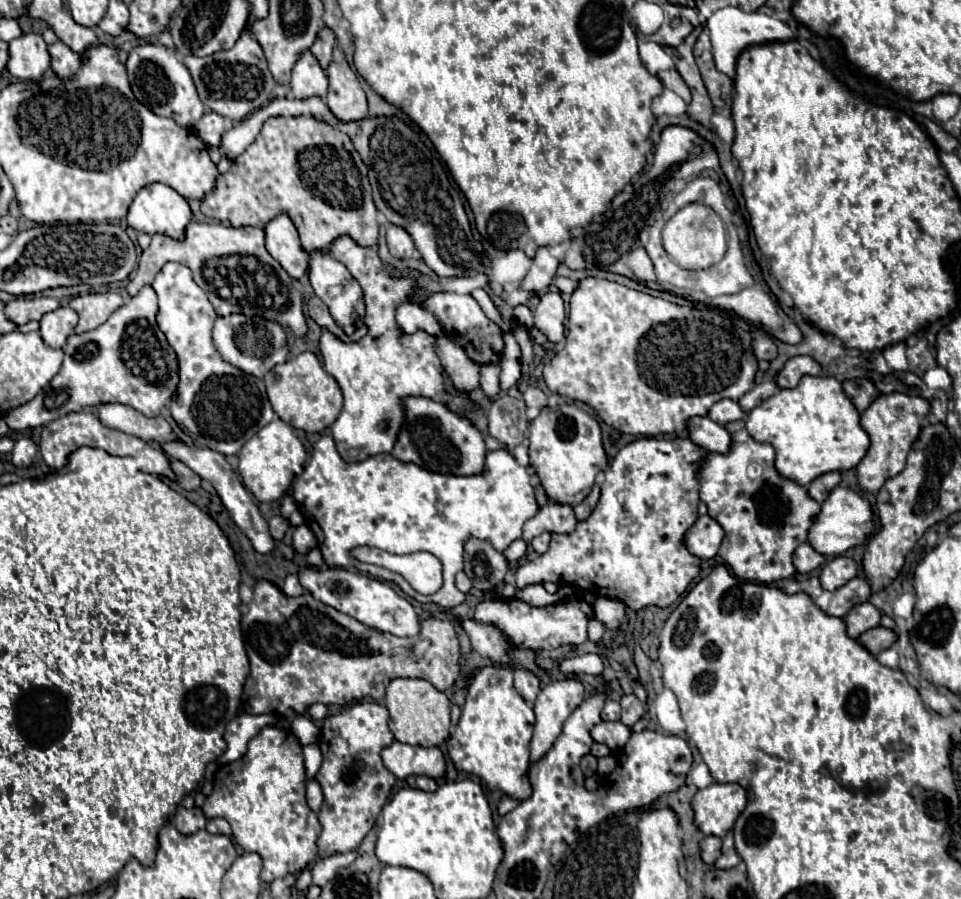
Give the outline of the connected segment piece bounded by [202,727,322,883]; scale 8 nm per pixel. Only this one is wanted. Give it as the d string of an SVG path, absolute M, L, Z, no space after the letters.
M264 727L256 737L248 741L246 755L242 755L238 761L220 765L214 775L214 793L206 797L202 811L206 819L226 819L232 827L234 841L244 851L254 851L262 857L264 867L260 877L266 883L278 877L286 877L288 873L300 873L318 859L316 841L322 827L316 813L306 805L306 787L302 785L302 745L288 729Z

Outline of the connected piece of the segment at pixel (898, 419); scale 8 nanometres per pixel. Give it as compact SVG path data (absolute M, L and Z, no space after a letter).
M888 393L888 395L878 395L870 409L866 409L860 417L860 423L864 431L870 435L870 449L866 457L860 461L856 467L858 471L858 483L862 489L870 493L878 493L880 487L884 485L886 477L898 475L906 467L906 457L912 449L912 443L920 435L922 421L930 413L930 401L924 397L910 397L904 393Z

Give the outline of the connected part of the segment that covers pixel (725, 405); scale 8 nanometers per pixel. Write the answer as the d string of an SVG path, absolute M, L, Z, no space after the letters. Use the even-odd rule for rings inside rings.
M726 399L726 401L718 401L714 403L714 409L710 409L708 417L712 421L718 421L720 425L726 425L730 421L738 421L738 419L744 419L746 417L746 411L732 399Z

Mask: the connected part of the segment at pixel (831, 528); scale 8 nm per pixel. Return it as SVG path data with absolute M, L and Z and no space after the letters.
M838 487L830 497L822 503L820 515L814 519L814 525L810 527L808 533L808 543L822 555L832 555L838 557L844 551L862 545L868 537L874 533L874 521L872 521L872 505L870 501L860 495L858 491L850 487Z

